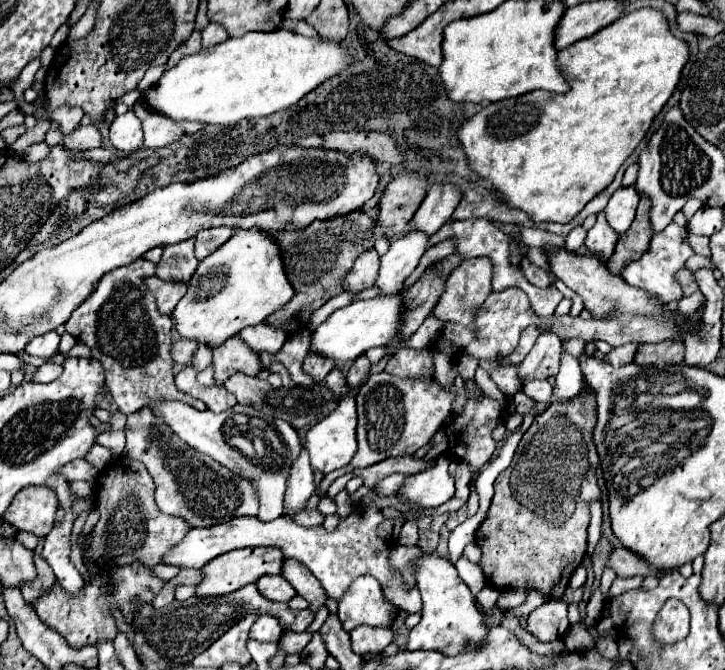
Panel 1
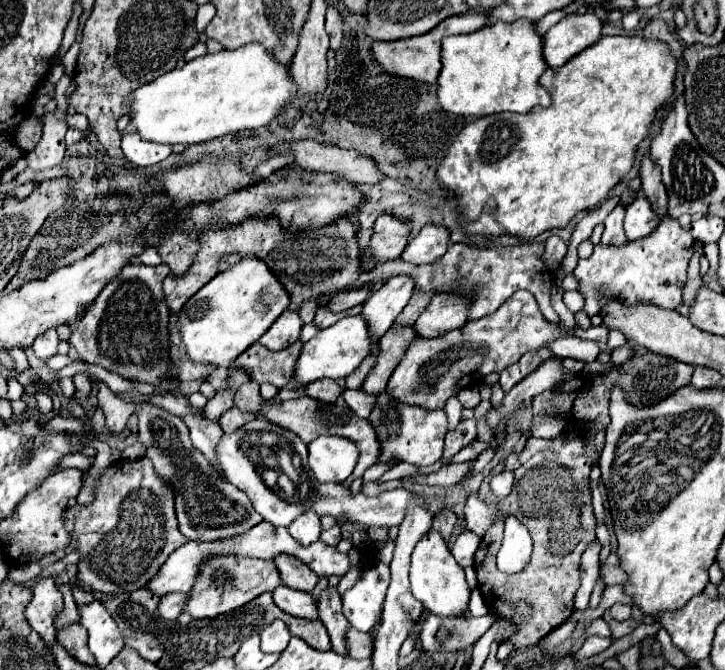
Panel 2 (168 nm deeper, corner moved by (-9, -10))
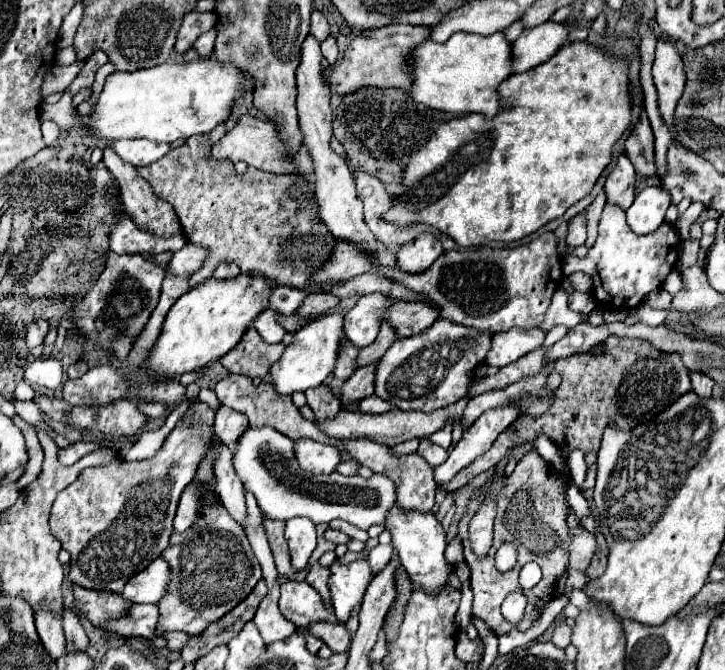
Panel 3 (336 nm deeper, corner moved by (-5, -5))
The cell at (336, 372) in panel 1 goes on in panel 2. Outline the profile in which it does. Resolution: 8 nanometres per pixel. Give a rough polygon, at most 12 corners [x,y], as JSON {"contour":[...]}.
{"contour":[[344,390],[344,398],[358,418],[368,418],[376,396]]}

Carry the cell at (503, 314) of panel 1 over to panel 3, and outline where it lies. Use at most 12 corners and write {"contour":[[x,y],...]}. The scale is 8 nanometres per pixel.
{"contour":[[438,319],[392,343],[376,393],[432,413],[466,393],[492,333]]}

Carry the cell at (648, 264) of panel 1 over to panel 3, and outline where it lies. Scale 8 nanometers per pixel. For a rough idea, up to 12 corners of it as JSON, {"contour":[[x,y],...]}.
{"contour":[[604,207],[584,259],[600,309],[634,309],[674,269],[670,223],[636,235],[624,209]]}

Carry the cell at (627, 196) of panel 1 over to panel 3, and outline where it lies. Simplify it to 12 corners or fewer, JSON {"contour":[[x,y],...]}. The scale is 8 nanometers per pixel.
{"contour":[[662,187],[642,189],[626,209],[636,235],[664,223],[670,197]]}

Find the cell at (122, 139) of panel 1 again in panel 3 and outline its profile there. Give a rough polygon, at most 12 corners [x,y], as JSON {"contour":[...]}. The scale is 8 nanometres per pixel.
{"contour":[[148,139],[112,141],[134,167],[150,165],[170,151]]}

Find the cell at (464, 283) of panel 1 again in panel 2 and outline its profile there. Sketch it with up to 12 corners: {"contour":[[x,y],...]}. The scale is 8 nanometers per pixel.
{"contour":[[436,294],[414,322],[416,336],[464,326],[468,298]]}

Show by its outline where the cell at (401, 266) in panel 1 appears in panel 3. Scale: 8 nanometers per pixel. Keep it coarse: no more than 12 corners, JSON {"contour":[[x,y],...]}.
{"contour":[[370,293],[344,315],[346,339],[368,347],[394,301]]}

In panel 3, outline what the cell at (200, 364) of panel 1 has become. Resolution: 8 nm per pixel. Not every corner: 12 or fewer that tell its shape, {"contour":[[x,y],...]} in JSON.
{"contour":[[202,388],[198,400],[215,411],[221,405],[214,390]]}

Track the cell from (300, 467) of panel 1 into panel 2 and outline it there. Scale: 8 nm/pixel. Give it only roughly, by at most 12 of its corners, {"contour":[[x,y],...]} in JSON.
{"contour":[[310,510],[288,532],[302,546],[320,540],[320,518]]}

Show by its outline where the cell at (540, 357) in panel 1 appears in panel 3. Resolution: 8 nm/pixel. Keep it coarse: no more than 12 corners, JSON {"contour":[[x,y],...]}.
{"contour":[[516,405],[488,409],[468,427],[448,459],[434,467],[448,483],[518,419]]}

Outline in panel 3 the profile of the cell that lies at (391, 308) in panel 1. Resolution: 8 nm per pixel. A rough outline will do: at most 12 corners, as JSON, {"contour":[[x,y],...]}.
{"contour":[[344,317],[294,333],[270,371],[276,391],[318,387],[336,367]]}

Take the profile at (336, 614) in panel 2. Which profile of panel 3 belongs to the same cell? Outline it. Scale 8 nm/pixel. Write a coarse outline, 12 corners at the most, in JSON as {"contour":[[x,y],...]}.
{"contour":[[318,563],[310,567],[306,581],[330,605],[328,569]]}

